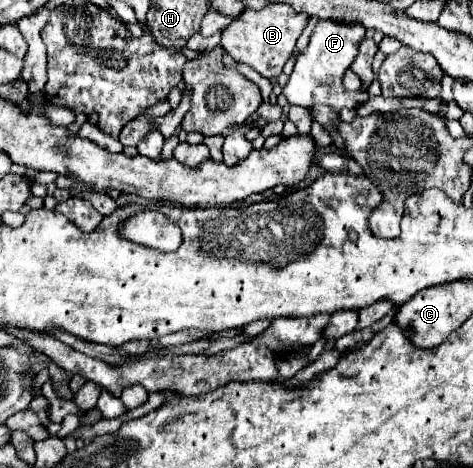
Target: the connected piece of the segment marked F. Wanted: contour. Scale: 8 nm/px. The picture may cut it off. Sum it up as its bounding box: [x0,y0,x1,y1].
[283,19,369,111]

